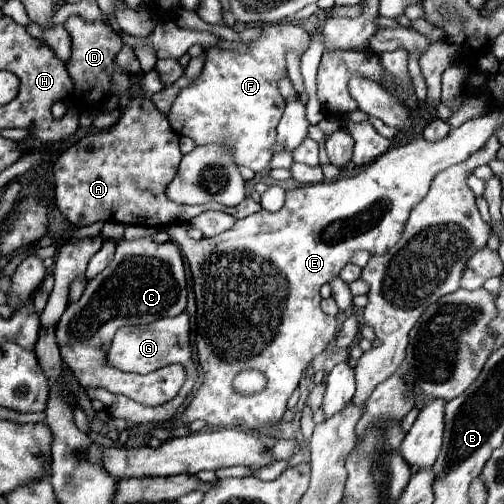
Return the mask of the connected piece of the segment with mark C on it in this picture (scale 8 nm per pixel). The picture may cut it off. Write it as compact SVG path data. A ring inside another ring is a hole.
M153 235L139 239L121 239L117 243L115 259L91 281L79 301L69 303L61 315L55 337L61 351L61 359L67 369L77 377L83 389L103 387L111 393L121 393L137 399L145 405L161 405L173 399L185 383L185 367L169 365L159 371L139 375L127 373L111 367L107 361L107 351L111 347L113 335L125 325L143 325L163 317L175 317L185 311L187 285L185 267L177 243L157 243Z

